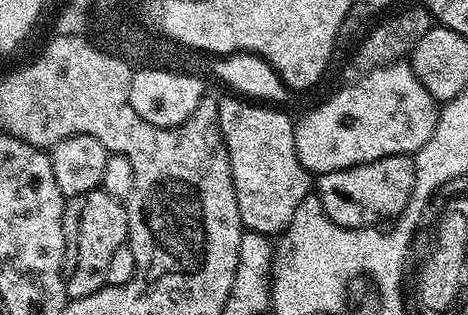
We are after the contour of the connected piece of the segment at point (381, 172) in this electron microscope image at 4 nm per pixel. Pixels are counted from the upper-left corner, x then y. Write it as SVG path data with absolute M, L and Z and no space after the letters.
M386 155L377 161L362 163L349 169L340 171L330 171L318 176L319 188L317 194L319 204L323 207L323 212L342 227L369 227L382 224L382 219L386 221L394 220L409 205L413 185L415 184L415 160L410 155Z

